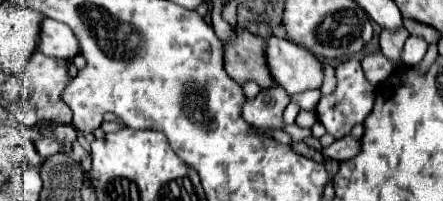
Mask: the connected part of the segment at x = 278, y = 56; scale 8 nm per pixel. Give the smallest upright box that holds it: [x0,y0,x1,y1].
[266,35,324,95]

